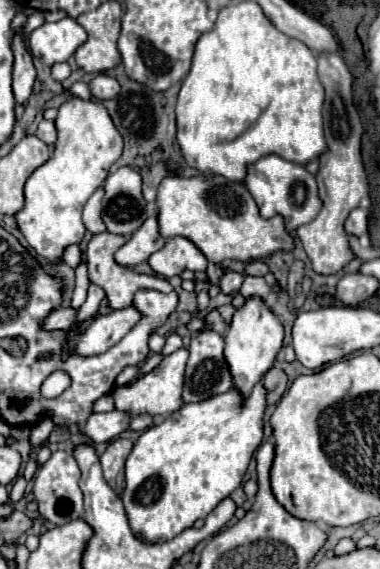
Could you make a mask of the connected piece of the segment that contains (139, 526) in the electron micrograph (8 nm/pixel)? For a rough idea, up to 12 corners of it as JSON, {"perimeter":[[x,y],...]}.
{"perimeter":[[268,390],[150,426],[122,502],[144,542],[206,518],[262,442]]}

